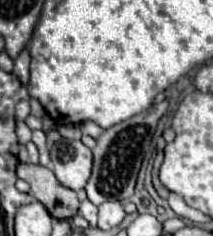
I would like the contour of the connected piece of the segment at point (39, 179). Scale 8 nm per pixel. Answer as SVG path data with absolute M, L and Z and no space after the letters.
M19 162L17 178L29 182L33 196L39 202L45 202L51 216L55 216L55 218L71 218L71 216L75 216L75 212L79 208L77 194L71 188L61 186L57 182L55 174L49 168L41 166L41 164Z

